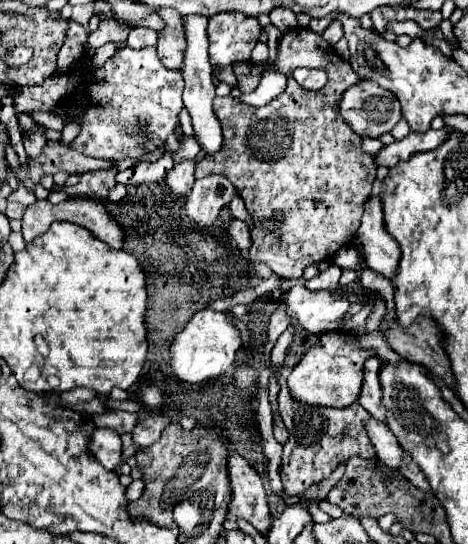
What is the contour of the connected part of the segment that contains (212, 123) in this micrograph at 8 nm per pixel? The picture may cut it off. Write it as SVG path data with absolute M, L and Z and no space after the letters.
M185 16L185 38L187 38L187 48L185 48L185 58L183 58L183 78L185 78L185 90L183 90L183 102L185 108L191 114L195 138L201 144L201 148L207 154L215 154L221 150L223 136L221 136L221 126L219 120L213 114L213 98L215 98L215 84L213 84L213 68L209 64L209 54L207 54L207 18L205 16Z

